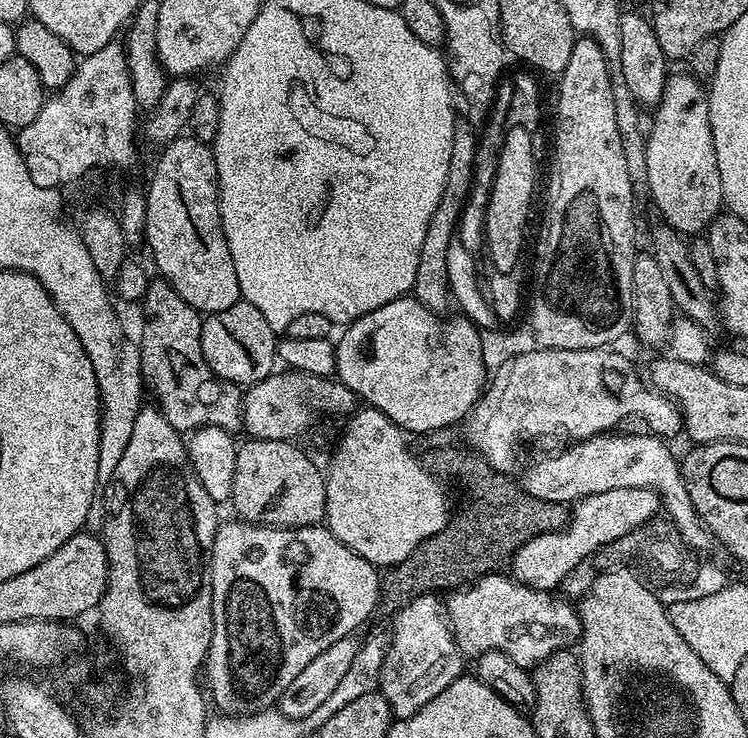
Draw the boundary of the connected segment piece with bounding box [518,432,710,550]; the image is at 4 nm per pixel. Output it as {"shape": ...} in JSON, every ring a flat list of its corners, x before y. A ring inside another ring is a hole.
{"shape":[[607,432,565,447,559,454,548,454,537,464,530,463,523,469,518,483,534,498,551,504,571,505,590,494,606,490,649,488,662,499,663,511,675,526,688,547,699,550,710,544,710,533,702,522,686,490,683,469,679,459,672,456,669,446,656,435,618,434]]}

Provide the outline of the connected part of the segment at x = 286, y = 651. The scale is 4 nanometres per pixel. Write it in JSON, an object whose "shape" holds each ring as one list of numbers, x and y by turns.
{"shape":[[221,523,217,527,216,537,212,543,212,555,207,563,208,573,212,579,212,641,208,647,206,661,206,676,208,672,206,688,210,693,211,703,213,705,216,703,220,707,217,709,221,713,243,716,271,709,277,703,282,690,286,690,286,686,290,686,290,682,294,682,294,677,309,662,314,662,314,658,318,658,318,654,322,654,322,650,334,646,334,642,338,642,343,636,353,635,359,624,367,622,368,615,376,608,376,603,382,600,382,576,376,565,356,552,351,552,326,526,311,524,301,528,269,528,263,524,235,523]]}

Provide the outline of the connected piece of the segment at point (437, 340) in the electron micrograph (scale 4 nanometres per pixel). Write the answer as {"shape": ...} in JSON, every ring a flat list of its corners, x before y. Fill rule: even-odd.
{"shape":[[411,295,399,296,378,310,370,310,362,318,343,329,336,346,336,376,365,405,386,414,405,433,436,432,439,428,459,425,480,400,486,387,486,365,483,360,481,329,463,315,443,324,433,309]]}

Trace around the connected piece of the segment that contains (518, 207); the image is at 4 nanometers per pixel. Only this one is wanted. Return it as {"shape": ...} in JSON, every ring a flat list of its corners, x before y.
{"shape":[[509,127,504,133,500,157,496,160,496,173,484,219,484,242,486,254,495,258,503,268,516,268,520,264,520,251,524,248,528,211,536,192,536,148,532,145,532,137,531,131]]}

